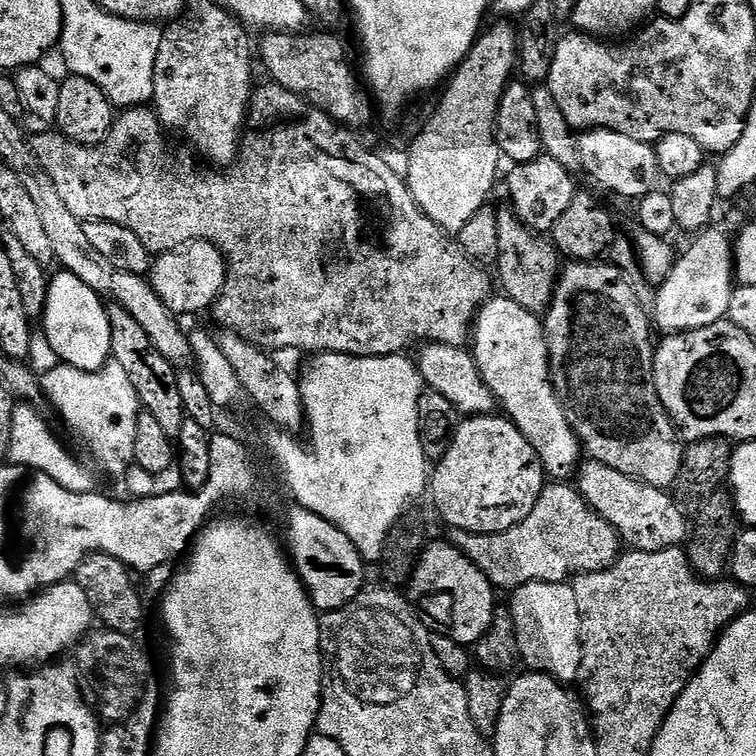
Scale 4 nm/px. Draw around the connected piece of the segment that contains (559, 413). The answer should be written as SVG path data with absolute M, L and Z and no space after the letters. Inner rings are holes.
M493 295L476 313L476 319L470 329L470 351L476 360L476 365L480 367L480 377L496 396L502 408L505 408L503 411L507 413L513 424L522 425L528 441L532 443L534 450L540 456L540 461L544 464L545 473L553 481L567 481L568 475L572 471L573 473L577 471L576 463L580 460L580 452L582 456L582 445L576 437L576 431L568 425L560 401L557 400L556 392L552 389L552 377L548 371L548 342L544 339L541 317L509 299L507 295Z

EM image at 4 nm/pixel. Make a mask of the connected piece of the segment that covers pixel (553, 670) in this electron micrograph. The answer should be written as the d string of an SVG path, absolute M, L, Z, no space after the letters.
M534 582L523 584L511 593L512 608L510 615L516 629L516 648L524 655L529 669L543 672L559 680L561 684L568 686L580 679L580 667L584 657L584 645L580 642L580 611L576 595L571 583L551 584L550 582Z

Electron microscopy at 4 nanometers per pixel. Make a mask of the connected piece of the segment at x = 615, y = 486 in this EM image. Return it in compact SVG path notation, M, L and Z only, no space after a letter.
M599 462L589 465L584 471L579 471L577 489L583 499L617 531L631 549L656 553L685 543L684 538L690 534L683 514L685 511L667 491L642 483L636 477L626 476Z

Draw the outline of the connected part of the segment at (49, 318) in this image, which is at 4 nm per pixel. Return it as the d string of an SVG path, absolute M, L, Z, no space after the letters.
M67 270L58 272L48 281L48 297L42 317L44 336L57 361L83 372L96 372L109 363L112 356L109 309L100 301L103 300L101 293L86 286L82 278Z

